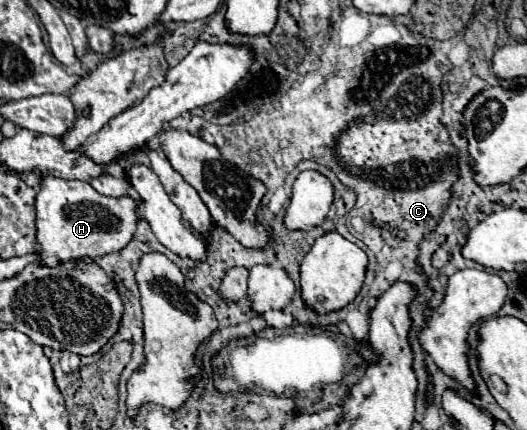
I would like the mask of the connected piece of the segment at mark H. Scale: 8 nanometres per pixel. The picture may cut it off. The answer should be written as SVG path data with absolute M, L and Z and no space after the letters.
M45 175L37 193L37 253L43 265L57 261L77 261L81 257L95 259L111 251L123 249L137 229L139 201L133 197L105 197L91 183L77 179L61 179Z

